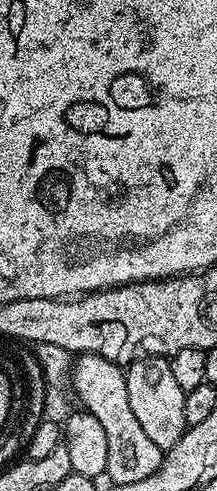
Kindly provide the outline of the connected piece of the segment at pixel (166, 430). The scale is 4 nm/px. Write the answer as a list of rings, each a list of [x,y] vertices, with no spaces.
[[[144,354],[126,364],[125,389],[129,389],[129,405],[137,416],[141,429],[163,452],[169,450],[187,432],[189,424],[185,421],[185,397],[187,392],[177,385],[173,378],[170,358],[162,355]]]

